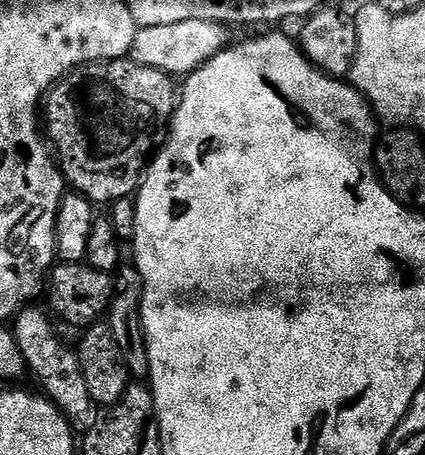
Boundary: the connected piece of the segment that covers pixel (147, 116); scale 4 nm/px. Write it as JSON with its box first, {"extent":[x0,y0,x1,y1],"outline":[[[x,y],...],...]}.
{"extent":[42,57,178,205],"outline":[[[125,57],[109,59],[107,63],[86,63],[49,87],[42,103],[42,119],[58,166],[75,194],[83,195],[94,205],[111,205],[119,199],[135,196],[154,151],[152,138],[167,128],[176,110],[178,87],[172,83],[175,83],[173,76],[165,71],[144,67]]]}

